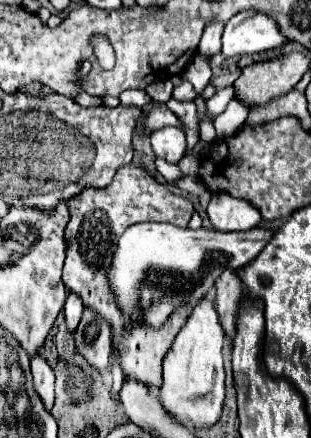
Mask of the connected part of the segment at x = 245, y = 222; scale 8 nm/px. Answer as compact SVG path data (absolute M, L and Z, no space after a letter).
M213 196L207 208L213 230L219 232L239 232L251 230L261 222L261 214L243 200L233 200L229 196Z

